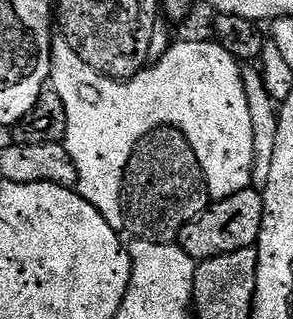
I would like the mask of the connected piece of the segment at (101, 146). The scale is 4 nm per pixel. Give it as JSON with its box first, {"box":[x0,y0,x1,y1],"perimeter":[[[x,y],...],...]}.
{"box":[49,34,253,230],"perimeter":[[[62,34],[51,41],[49,84],[65,102],[65,143],[69,158],[77,166],[77,191],[116,230],[123,228],[125,166],[140,138],[155,128],[170,126],[185,134],[197,162],[201,162],[212,201],[252,187],[253,122],[245,99],[243,71],[233,54],[211,38],[183,40],[154,64],[142,68],[130,80],[114,80],[81,62],[81,54]]]}

